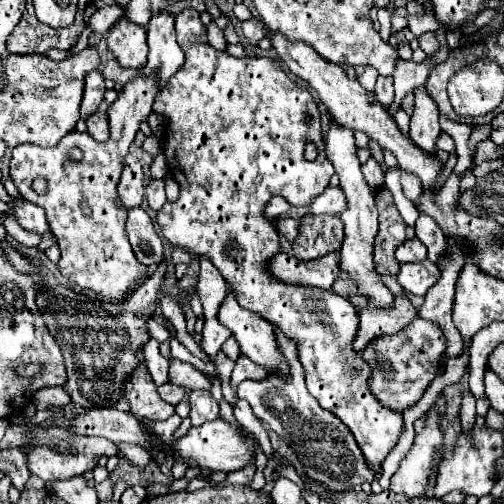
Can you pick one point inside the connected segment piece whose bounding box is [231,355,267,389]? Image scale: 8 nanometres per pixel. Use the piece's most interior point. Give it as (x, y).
(244, 369)

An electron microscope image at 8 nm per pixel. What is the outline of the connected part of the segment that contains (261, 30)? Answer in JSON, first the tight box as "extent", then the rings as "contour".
{"extent":[241,19,267,47],"contour":[[[259,19],[243,21],[241,27],[243,27],[243,35],[245,35],[245,39],[247,39],[253,47],[257,47],[257,43],[267,35],[267,31],[265,31],[265,27],[263,27],[263,21],[259,21]]]}

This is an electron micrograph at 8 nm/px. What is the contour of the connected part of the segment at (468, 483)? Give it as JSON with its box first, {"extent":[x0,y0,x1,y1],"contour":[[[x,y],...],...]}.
{"extent":[435,429,503,497],"contour":[[[473,429],[473,445],[469,445],[465,433],[459,435],[455,443],[455,453],[449,459],[443,459],[439,465],[439,475],[437,475],[437,485],[435,485],[435,497],[443,497],[451,491],[465,491],[467,495],[489,495],[491,487],[495,483],[495,469],[493,463],[503,455],[503,433],[493,431],[493,429]]]}

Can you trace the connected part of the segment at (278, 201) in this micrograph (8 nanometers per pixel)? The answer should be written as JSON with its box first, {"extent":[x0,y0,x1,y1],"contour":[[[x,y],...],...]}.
{"extent":[265,197,289,219],"contour":[[[273,197],[269,203],[267,203],[267,209],[265,209],[265,215],[269,219],[279,219],[287,213],[289,209],[289,203],[283,199],[283,197]]]}

